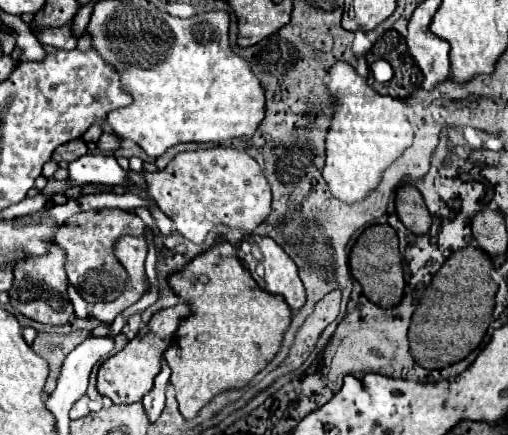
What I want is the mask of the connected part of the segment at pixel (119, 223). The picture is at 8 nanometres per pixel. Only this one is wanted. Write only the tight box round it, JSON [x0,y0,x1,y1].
[55,208,145,306]

